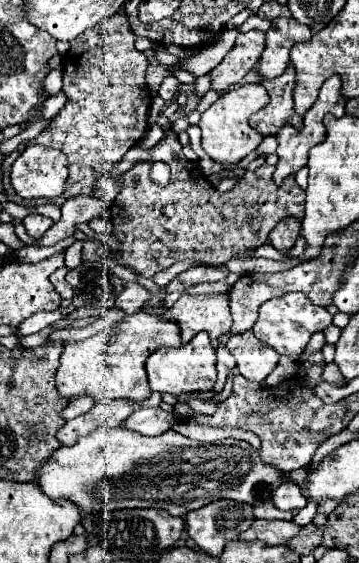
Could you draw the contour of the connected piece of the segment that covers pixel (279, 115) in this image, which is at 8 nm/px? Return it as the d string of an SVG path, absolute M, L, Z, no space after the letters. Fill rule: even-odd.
M292 65L284 71L284 75L276 79L266 79L262 85L270 95L270 105L266 105L256 115L252 115L250 125L258 129L262 137L278 135L278 129L282 129L282 125L300 129L302 117L294 111L294 99L292 99L294 85L296 85L296 75Z

